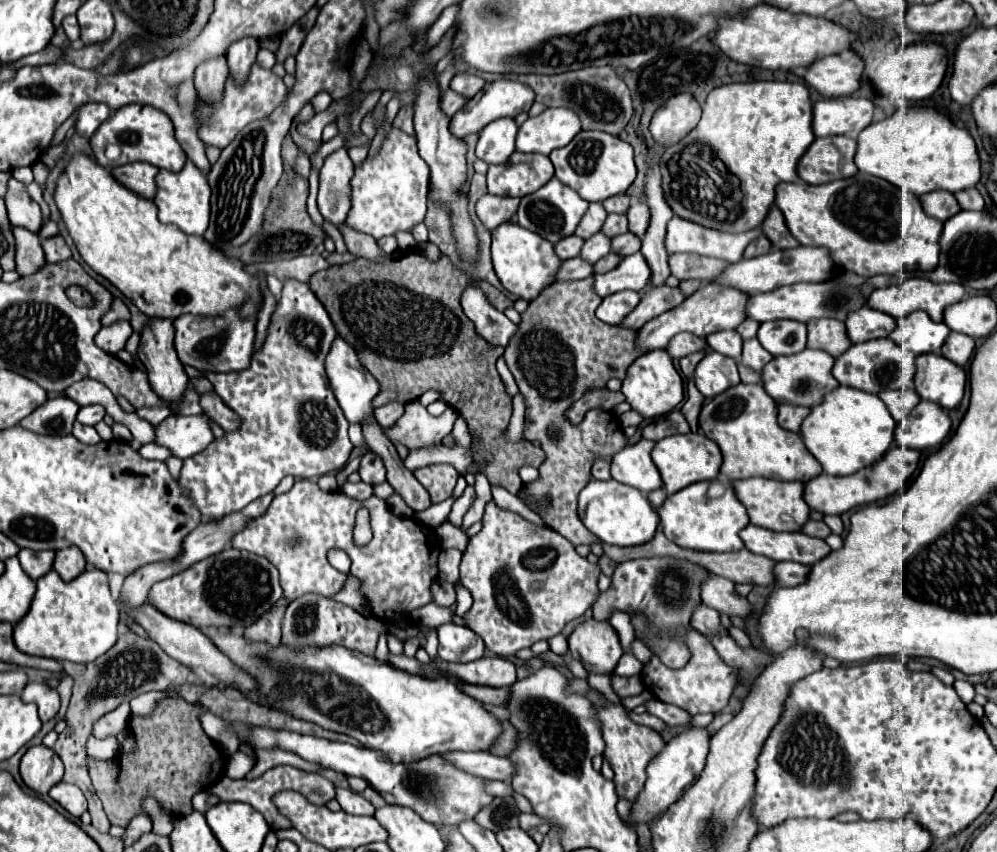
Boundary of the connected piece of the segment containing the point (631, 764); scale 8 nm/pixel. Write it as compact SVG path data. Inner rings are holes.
M605 700L603 706L593 704L593 708L597 712L597 720L601 722L601 734L603 734L603 740L605 740L603 756L615 772L613 782L617 784L617 792L619 792L619 796L633 802L633 796L637 796L637 792L641 792L641 788L645 784L645 768L647 768L649 760L653 756L657 756L657 752L663 750L665 740L653 728L635 724L629 718L629 712L621 704L613 704L613 702Z

